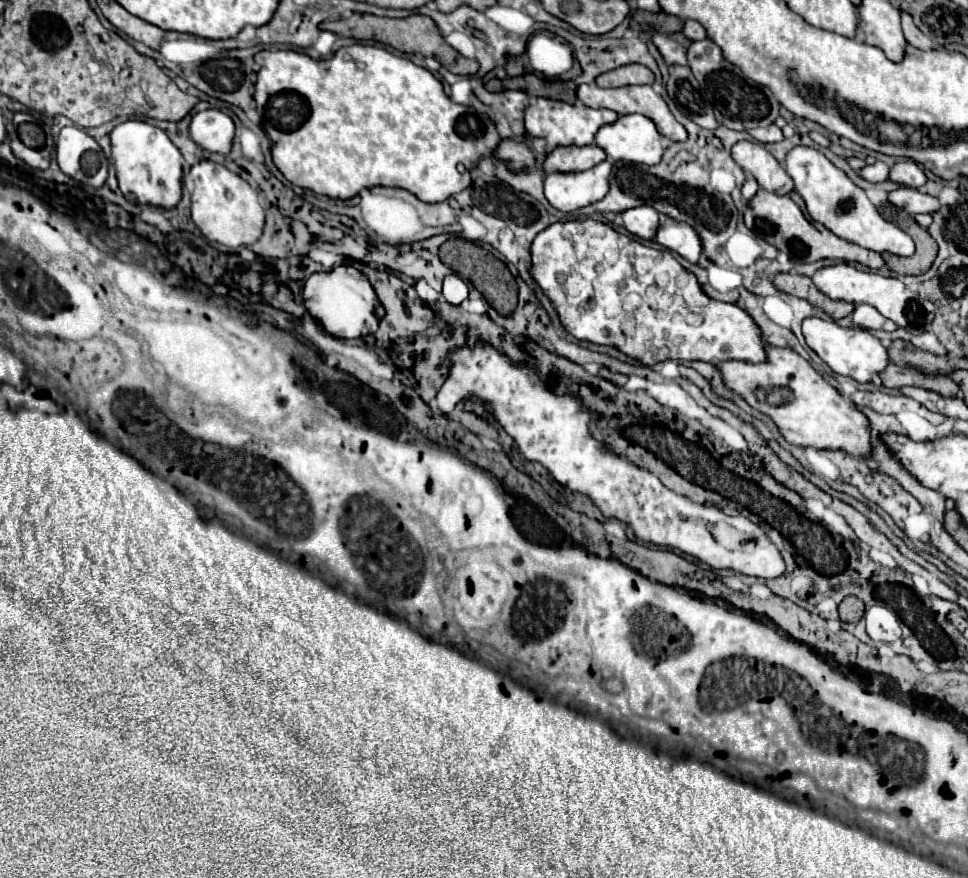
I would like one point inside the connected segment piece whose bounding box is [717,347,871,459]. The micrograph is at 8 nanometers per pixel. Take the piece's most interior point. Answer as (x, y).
(810, 412)

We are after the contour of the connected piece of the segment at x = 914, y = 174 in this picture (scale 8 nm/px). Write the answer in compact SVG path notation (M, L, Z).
M915 161L895 163L891 173L889 173L889 179L899 183L899 185L905 185L905 187L921 187L921 185L927 183L923 169Z

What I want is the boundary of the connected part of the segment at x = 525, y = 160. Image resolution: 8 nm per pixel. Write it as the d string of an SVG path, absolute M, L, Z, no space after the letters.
M515 137L503 139L503 143L497 147L497 157L507 161L507 165L511 169L531 167L537 161L535 159L535 151L529 147L529 143L527 141L519 141Z

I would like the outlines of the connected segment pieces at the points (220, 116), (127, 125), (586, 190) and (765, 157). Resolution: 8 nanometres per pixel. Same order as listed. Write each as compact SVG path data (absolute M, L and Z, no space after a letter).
M207 109L193 115L189 131L191 131L191 139L199 147L227 155L231 151L231 143L235 135L235 123L223 111Z
M125 121L111 131L111 157L117 171L119 189L139 205L173 209L181 199L183 155L167 133L145 121Z
M601 161L597 167L575 173L551 173L545 177L545 197L559 211L587 207L609 193L613 163Z
M739 141L733 145L733 159L743 167L743 171L751 173L761 189L787 195L795 189L793 179L787 175L787 171L779 165L779 161L761 145L755 141Z

